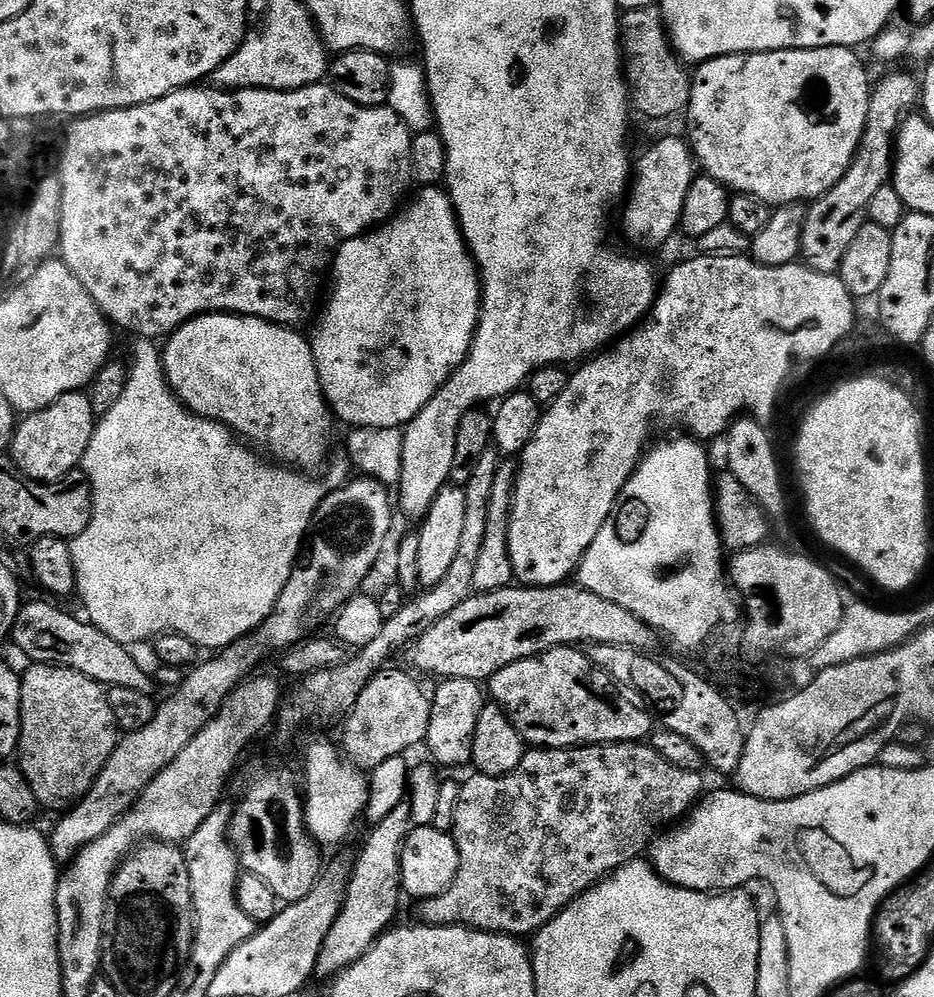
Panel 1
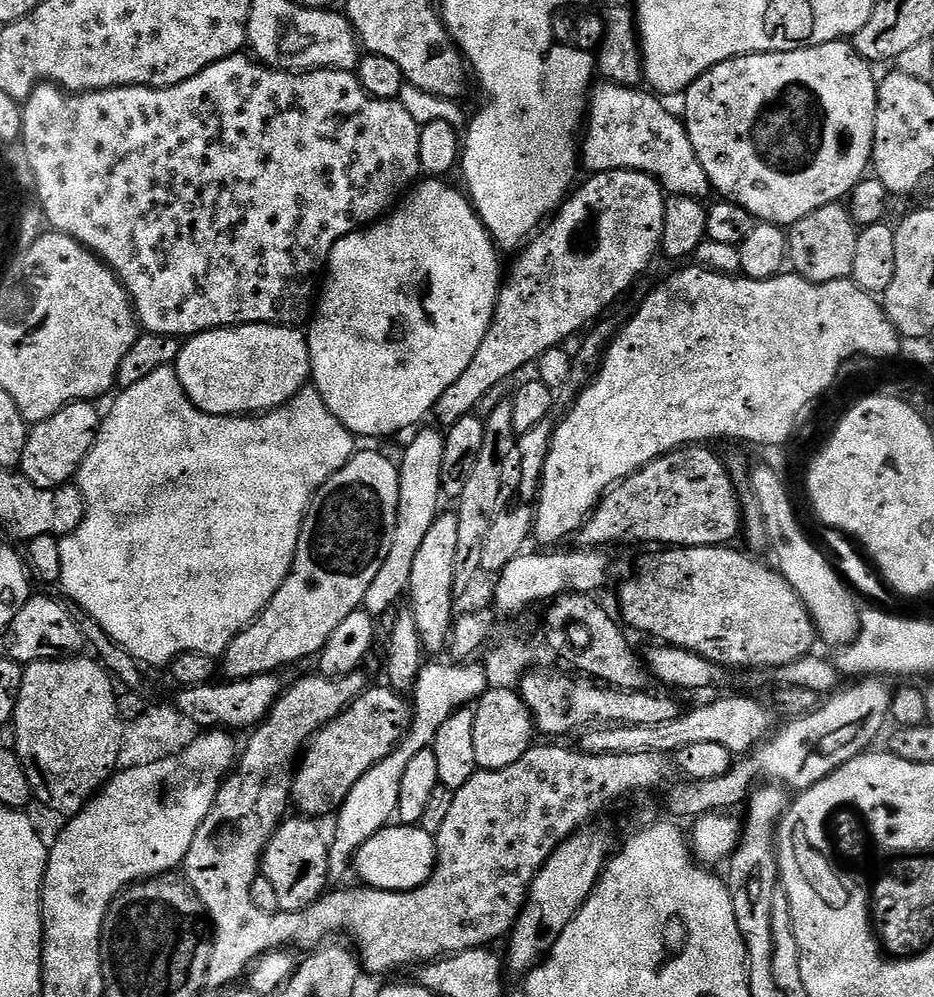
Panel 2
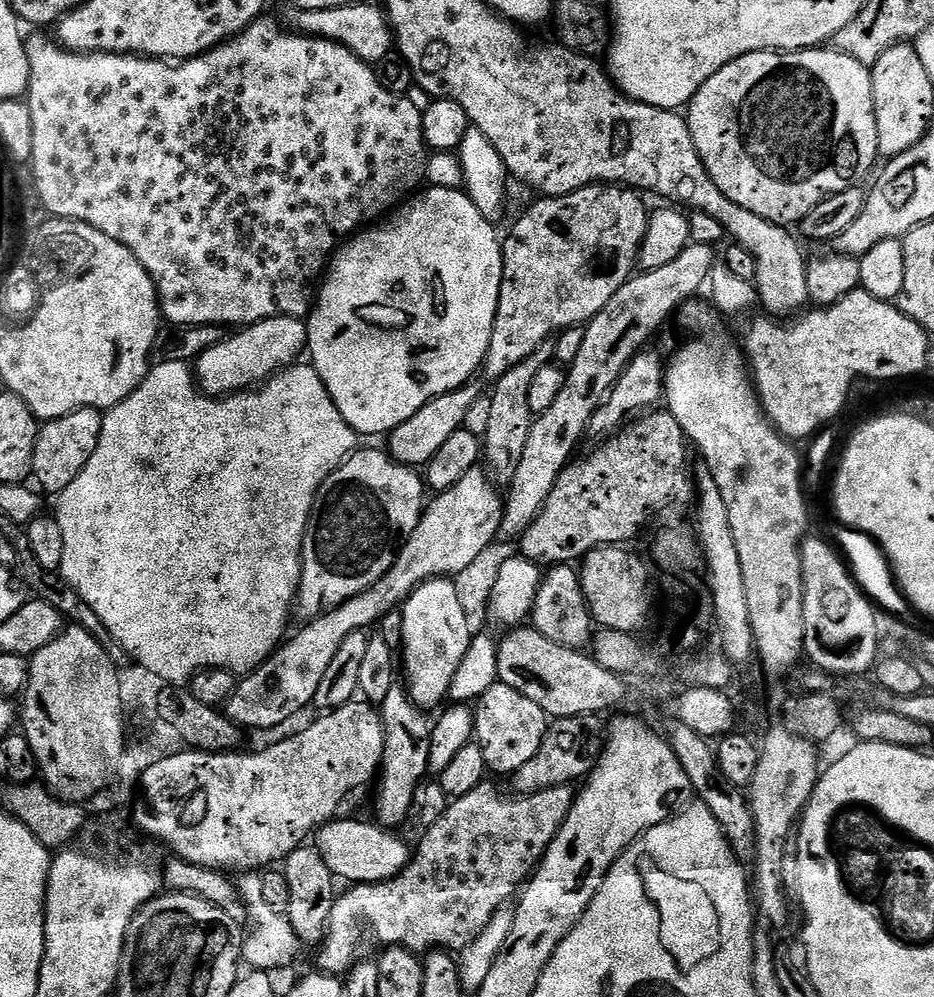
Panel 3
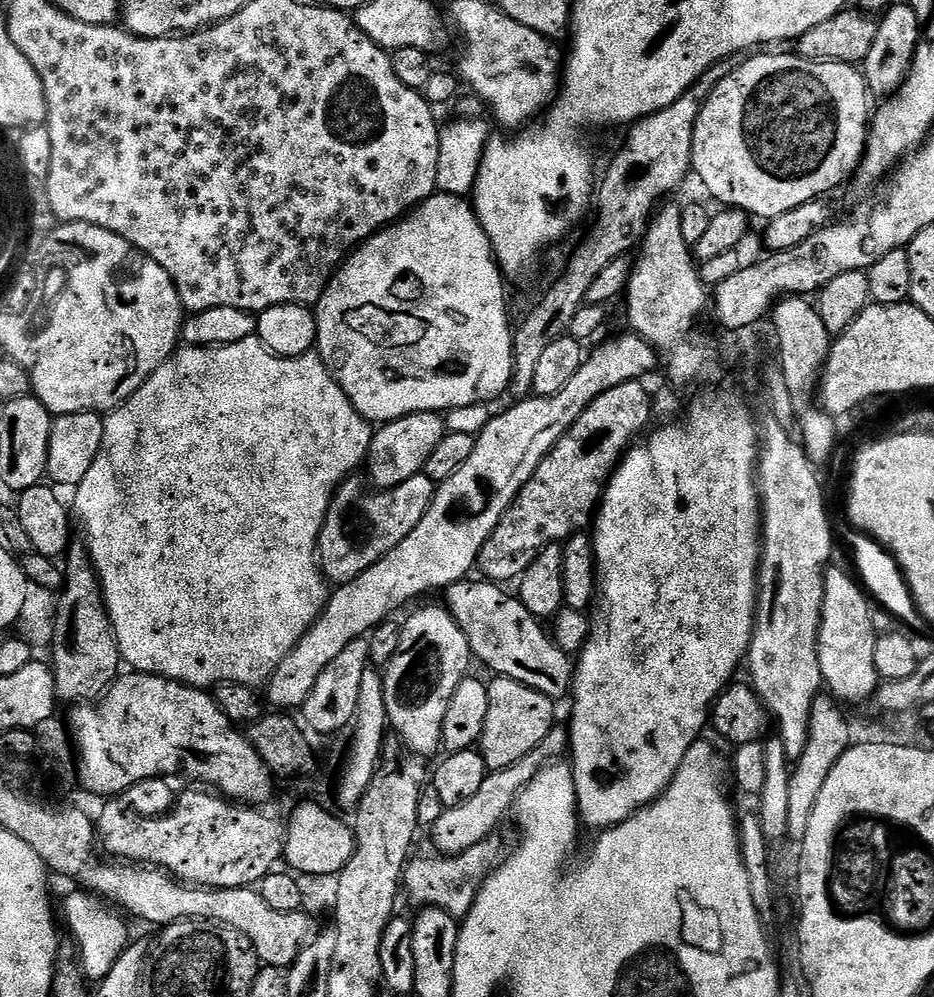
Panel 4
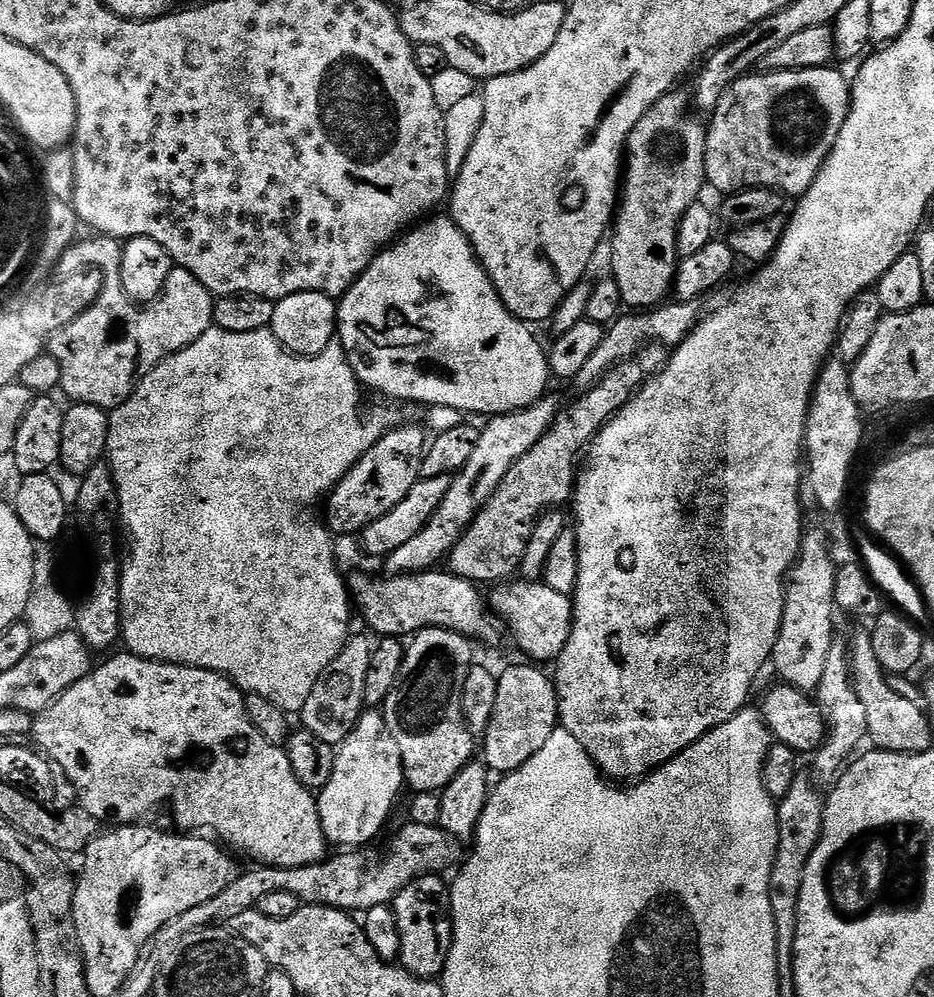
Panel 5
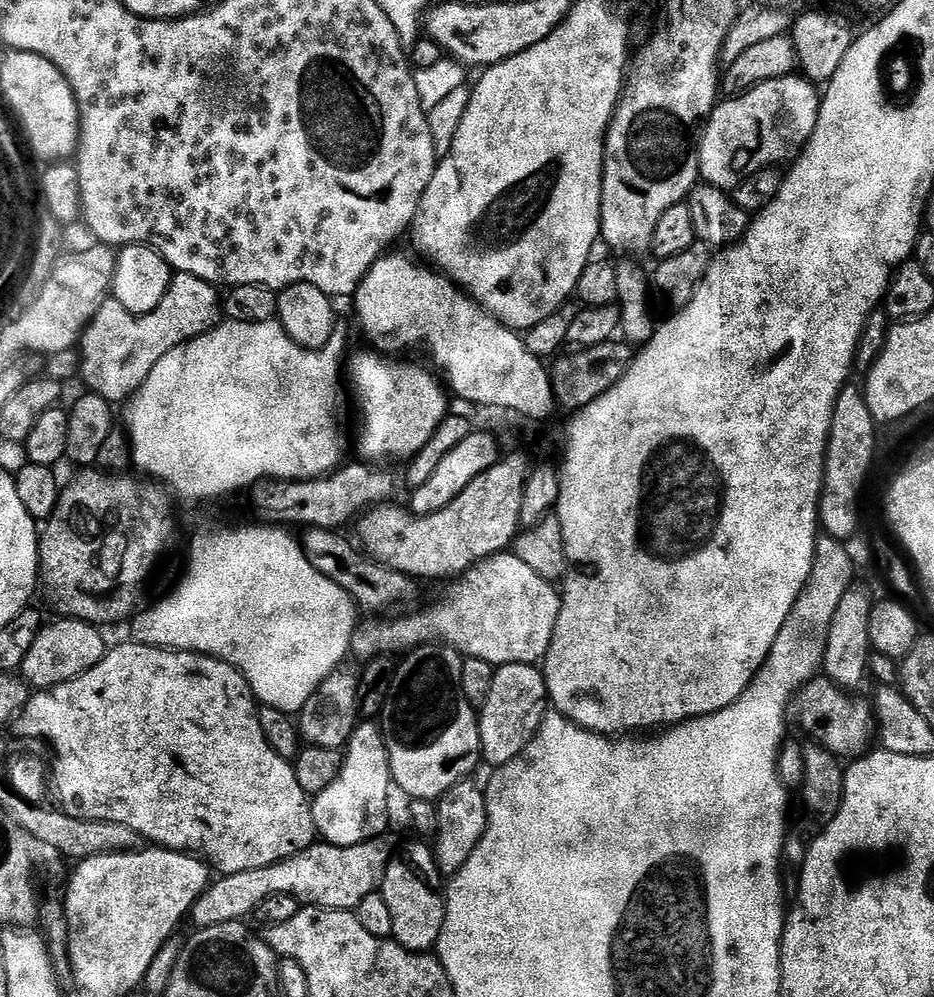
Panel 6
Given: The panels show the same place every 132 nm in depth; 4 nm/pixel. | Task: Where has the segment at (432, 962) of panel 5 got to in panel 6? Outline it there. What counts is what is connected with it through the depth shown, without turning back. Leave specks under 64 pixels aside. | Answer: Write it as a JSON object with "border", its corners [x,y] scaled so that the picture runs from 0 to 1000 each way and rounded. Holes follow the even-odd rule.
{"border":[[[441,851],[434,857],[433,863],[420,861],[407,883],[405,892],[407,900],[418,913],[418,922],[422,925],[419,942],[440,955],[461,956],[471,944],[473,929],[478,921],[476,900],[463,892],[456,880],[465,875],[465,859],[454,851]]]}

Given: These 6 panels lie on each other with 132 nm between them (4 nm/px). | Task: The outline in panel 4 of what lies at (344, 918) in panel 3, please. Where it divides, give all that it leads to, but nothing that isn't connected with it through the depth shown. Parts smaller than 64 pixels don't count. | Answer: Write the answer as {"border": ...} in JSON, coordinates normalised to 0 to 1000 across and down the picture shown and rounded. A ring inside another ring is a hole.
{"border":[[[528,837],[522,842],[512,845],[512,849],[503,849],[489,859],[461,857],[463,859],[442,858],[437,868],[433,870],[430,895],[445,906],[445,909],[478,913],[478,917],[496,921],[507,909],[507,901],[514,895],[527,872],[533,866],[535,855],[534,838]],[[535,855],[535,856],[534,856]],[[532,858],[532,859],[531,859]]]}

